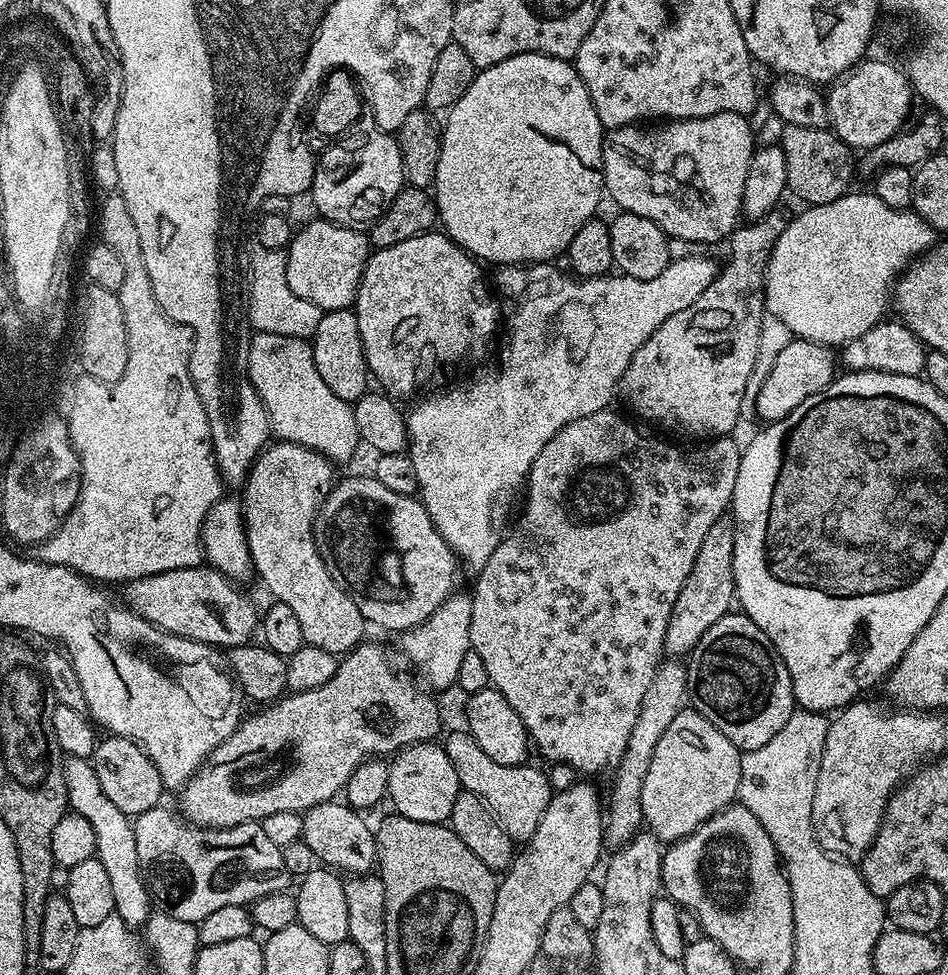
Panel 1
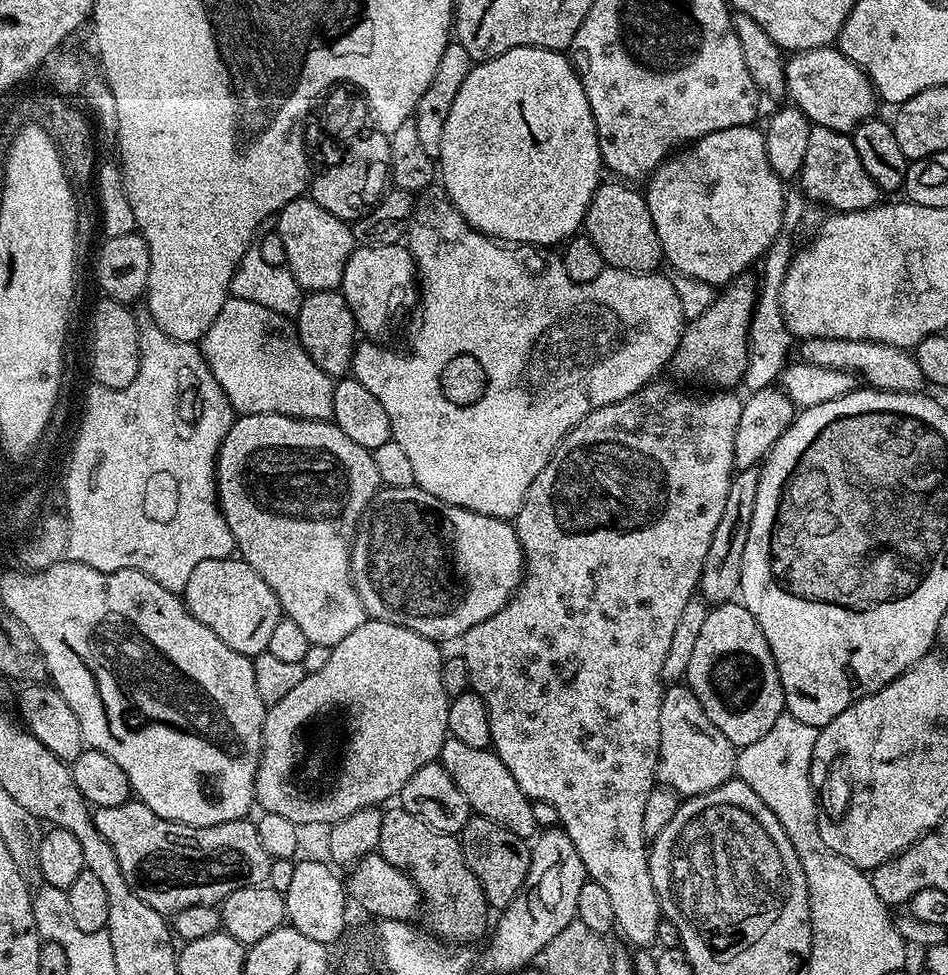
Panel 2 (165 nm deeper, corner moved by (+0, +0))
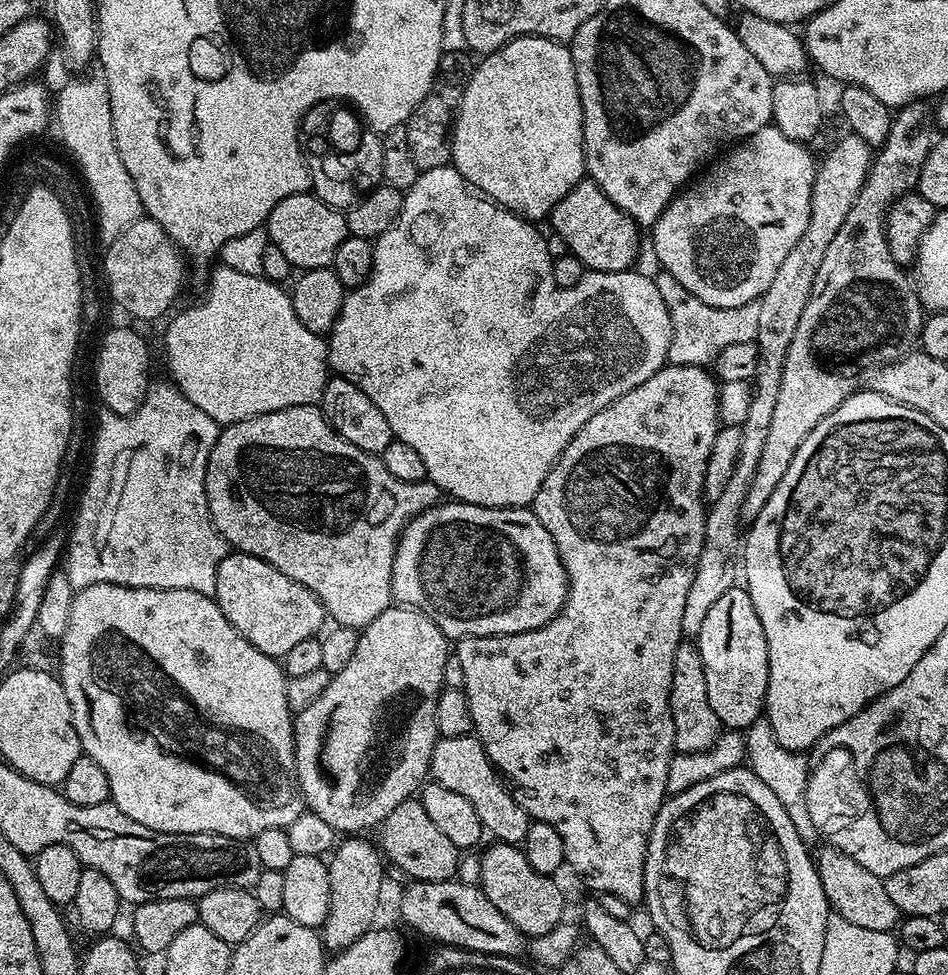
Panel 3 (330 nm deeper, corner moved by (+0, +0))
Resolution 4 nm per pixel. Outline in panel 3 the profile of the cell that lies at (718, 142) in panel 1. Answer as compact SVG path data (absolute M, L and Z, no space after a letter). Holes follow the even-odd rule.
M775 126L760 128L754 135L747 136L735 146L729 147L707 171L697 175L691 183L681 188L673 200L668 203L666 210L662 210L662 214L657 218L655 224L651 225L650 239L657 251L661 269L673 275L695 299L701 299L702 302L706 302L712 307L740 307L744 303L759 301L762 293L770 286L770 282L774 282L774 274L778 274L778 266L782 266L786 254L790 254L790 250L794 250L794 242L798 242L798 238L802 238L802 230L806 230L808 225L810 198L814 190L814 178L818 164L815 159L812 161L811 154L804 148L807 147L801 141L786 138L786 134L782 134L782 130L778 130Z

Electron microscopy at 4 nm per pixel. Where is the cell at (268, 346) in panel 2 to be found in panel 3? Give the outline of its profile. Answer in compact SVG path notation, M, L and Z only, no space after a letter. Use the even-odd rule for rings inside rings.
M220 264L212 272L212 281L208 284L208 297L205 298L204 304L196 304L193 308L186 309L185 312L178 313L179 311L177 311L167 321L169 324L168 329L164 332L164 360L168 363L169 374L172 375L169 376L171 383L179 388L183 396L190 398L190 402L194 402L194 406L198 406L198 410L203 410L205 414L210 414L210 418L214 418L216 424L227 426L262 414L277 412L290 406L319 405L320 399L324 397L324 387L328 385L330 379L328 341L321 333L306 330L306 326L302 326L302 321L298 318L298 314L294 314L291 295L285 289L283 292L280 288L283 287L277 281L268 280L265 276L241 274L239 270L230 270L230 266Z

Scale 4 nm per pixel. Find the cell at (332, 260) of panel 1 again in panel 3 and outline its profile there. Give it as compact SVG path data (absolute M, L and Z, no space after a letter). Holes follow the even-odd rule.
M299 192L290 198L282 198L274 210L270 210L266 221L269 241L290 258L293 269L331 268L338 254L338 246L348 235L348 222L345 213L338 208L323 204L315 195Z

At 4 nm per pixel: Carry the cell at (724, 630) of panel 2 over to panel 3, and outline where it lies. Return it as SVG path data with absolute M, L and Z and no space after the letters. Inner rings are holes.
M733 586L726 590L726 594L722 594L722 598L718 598L718 602L714 602L714 606L710 606L706 622L702 622L698 647L702 666L706 670L706 694L710 698L714 714L718 714L725 729L747 730L754 721L761 719L768 689L766 634L762 630L762 622L758 622L758 610L754 610L754 602L750 602L747 587Z

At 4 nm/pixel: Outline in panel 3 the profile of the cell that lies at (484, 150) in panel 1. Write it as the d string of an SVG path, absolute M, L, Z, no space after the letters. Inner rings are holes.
M518 36L515 40L509 40L503 44L497 52L489 52L483 57L484 60L472 69L472 77L464 91L464 97L454 117L452 129L452 158L451 167L466 178L466 182L472 185L477 192L487 199L493 200L501 208L509 208L515 216L523 216L524 219L540 222L540 219L551 217L554 206L570 194L574 186L578 186L580 180L585 179L584 170L584 119L582 118L582 102L578 94L578 82L574 74L574 62L571 51L559 40L547 40L541 36Z

